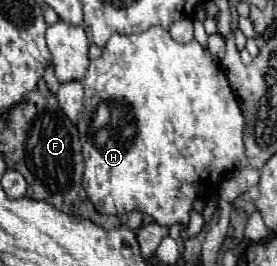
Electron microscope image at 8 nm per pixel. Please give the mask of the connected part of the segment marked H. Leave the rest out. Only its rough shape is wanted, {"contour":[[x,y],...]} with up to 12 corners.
{"contour":[[113,34],[81,84],[101,214],[187,224],[245,156],[197,40]]}

